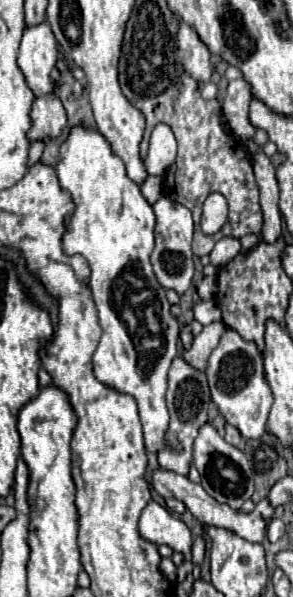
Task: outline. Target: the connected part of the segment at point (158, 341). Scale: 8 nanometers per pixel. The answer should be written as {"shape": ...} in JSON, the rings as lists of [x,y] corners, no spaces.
{"shape":[[[76,124],[70,128],[70,134],[66,136],[66,140],[60,144],[58,148],[58,162],[56,162],[56,172],[58,172],[58,178],[60,178],[60,184],[70,192],[74,204],[76,204],[76,210],[74,214],[68,218],[66,222],[66,234],[64,234],[64,252],[66,254],[82,254],[88,264],[90,264],[90,270],[92,270],[92,276],[90,276],[90,290],[92,290],[92,296],[94,296],[94,302],[96,302],[96,308],[98,308],[98,318],[100,318],[100,326],[102,326],[102,338],[100,338],[100,344],[94,352],[94,374],[100,382],[104,382],[106,386],[112,386],[120,392],[126,392],[130,396],[136,398],[136,404],[138,404],[138,412],[140,412],[140,422],[144,426],[144,442],[146,442],[146,450],[148,452],[160,452],[164,448],[164,434],[168,430],[168,408],[166,408],[166,376],[168,376],[168,368],[174,360],[174,356],[178,354],[178,320],[170,314],[170,302],[166,300],[166,292],[164,288],[158,284],[154,272],[152,272],[152,264],[150,264],[150,252],[154,248],[154,212],[152,212],[152,206],[146,202],[146,198],[142,196],[140,192],[140,186],[136,182],[132,182],[128,176],[126,176],[126,170],[124,170],[124,162],[112,152],[110,148],[110,140],[100,134],[98,130],[94,128],[88,128],[84,124]]]}

